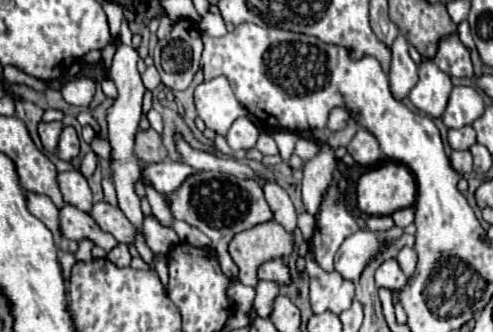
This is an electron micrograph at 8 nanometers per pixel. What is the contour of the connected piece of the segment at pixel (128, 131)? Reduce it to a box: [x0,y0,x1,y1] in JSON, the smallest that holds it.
[108,44,146,230]

